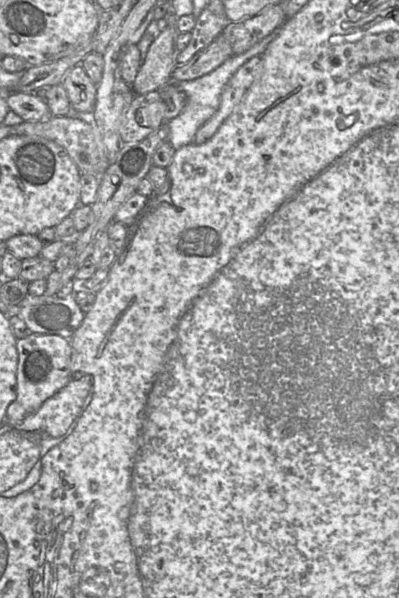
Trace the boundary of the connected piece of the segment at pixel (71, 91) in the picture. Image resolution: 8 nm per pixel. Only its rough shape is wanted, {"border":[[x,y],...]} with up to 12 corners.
{"border":[[81,65],[62,83],[72,109],[93,113],[97,85]]}

